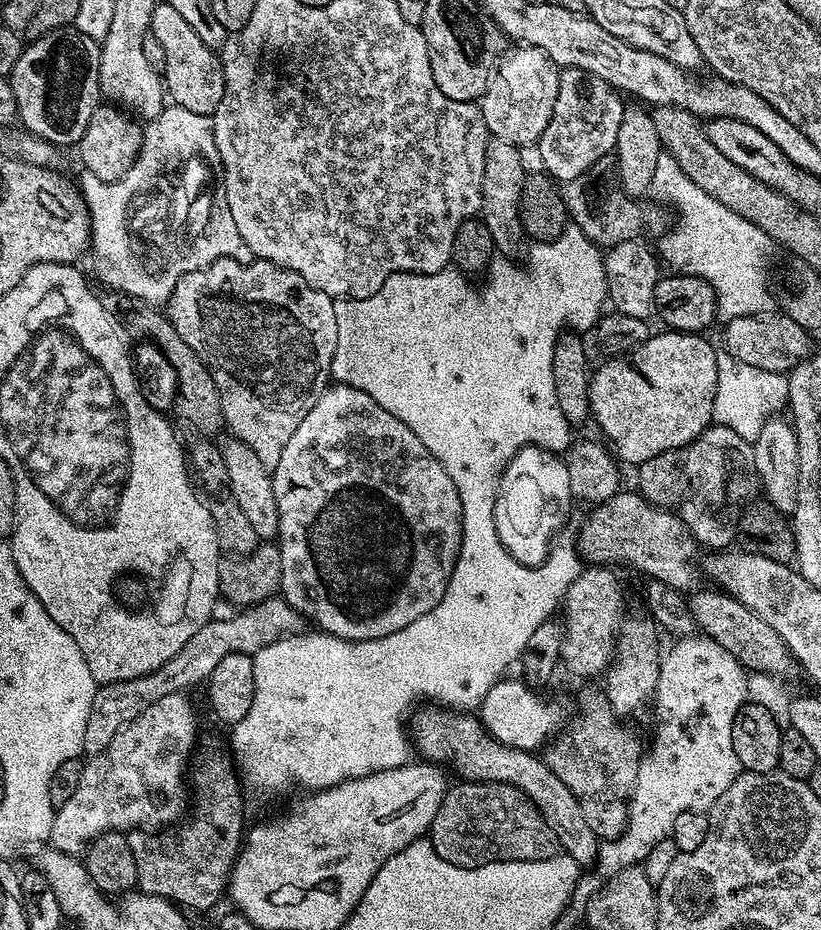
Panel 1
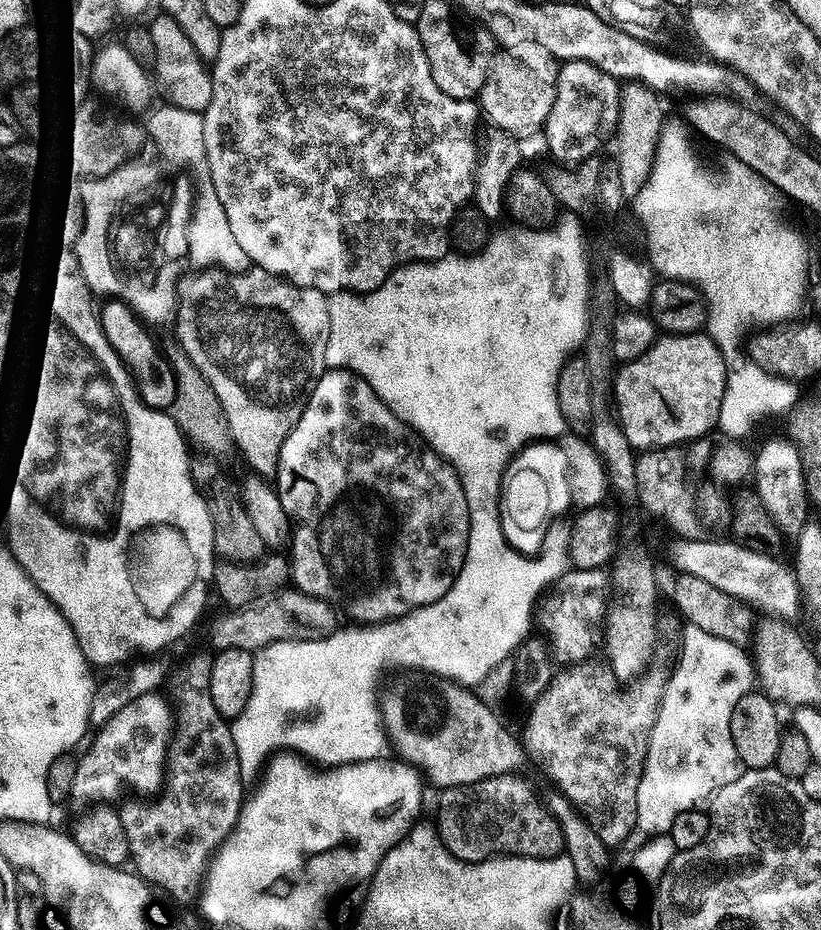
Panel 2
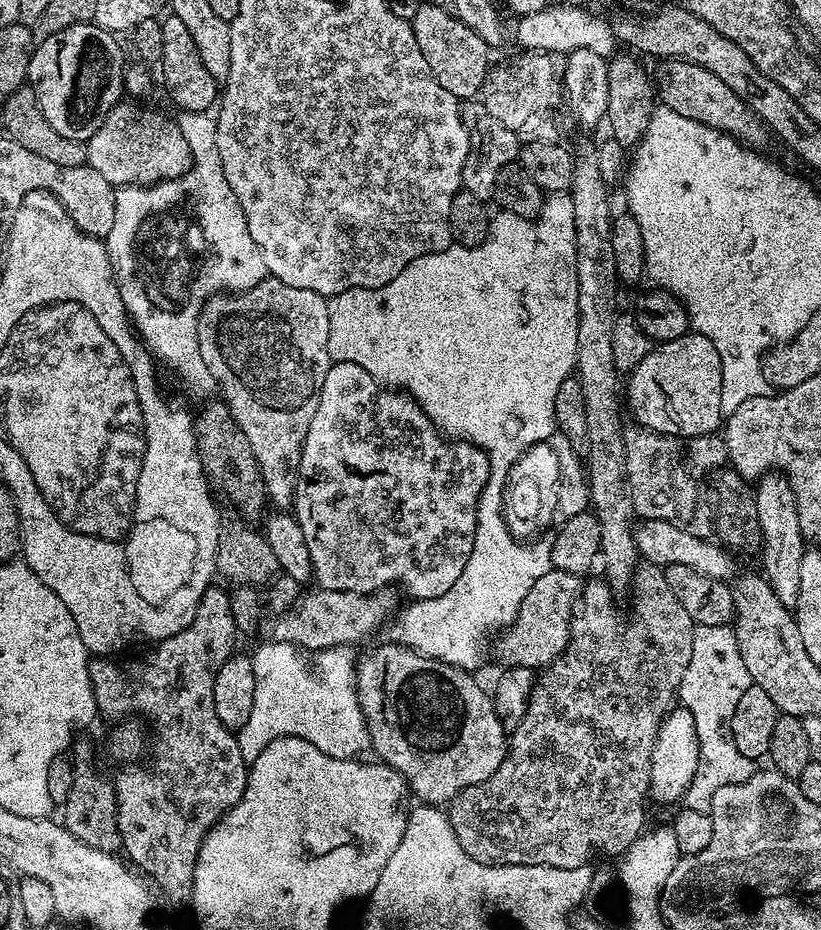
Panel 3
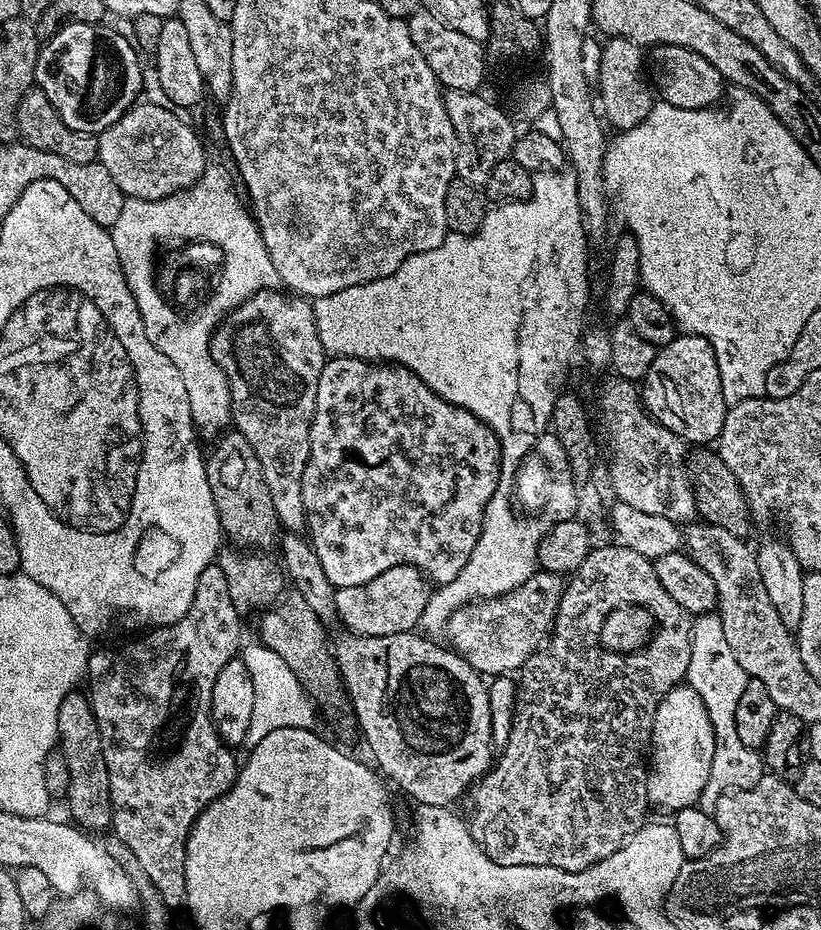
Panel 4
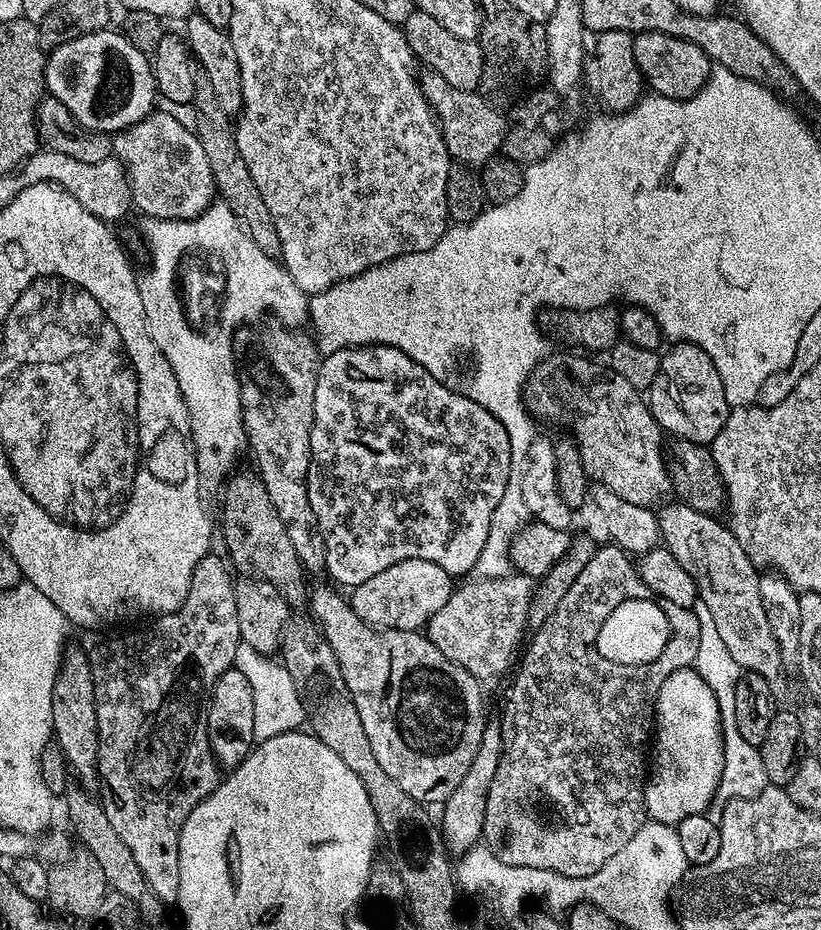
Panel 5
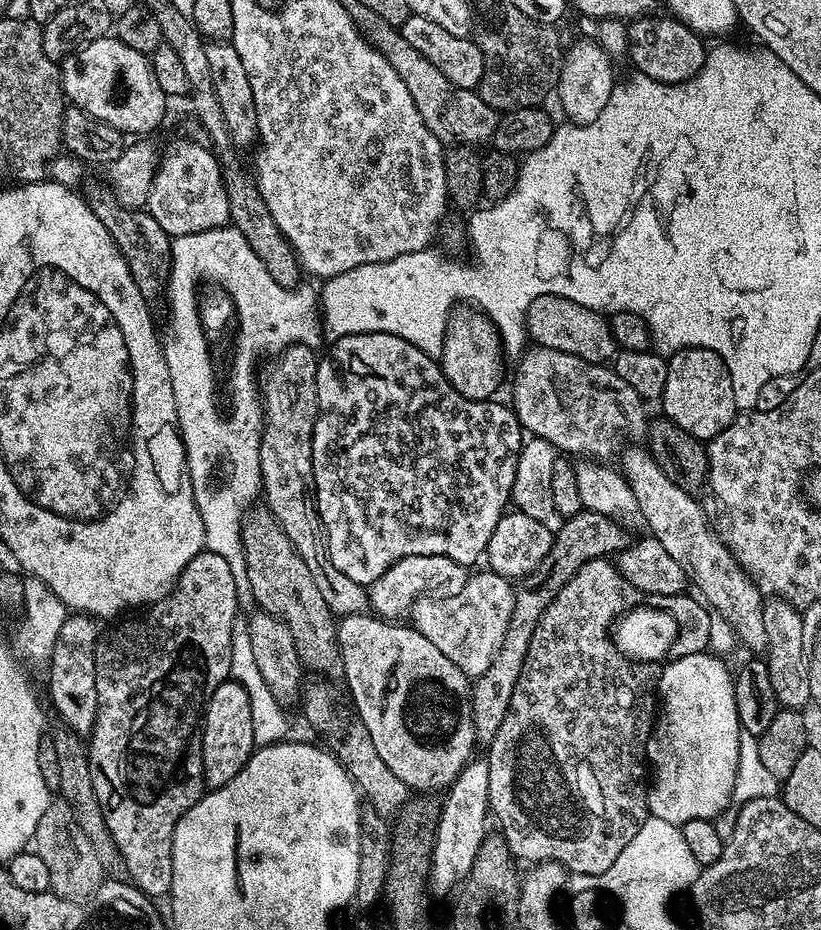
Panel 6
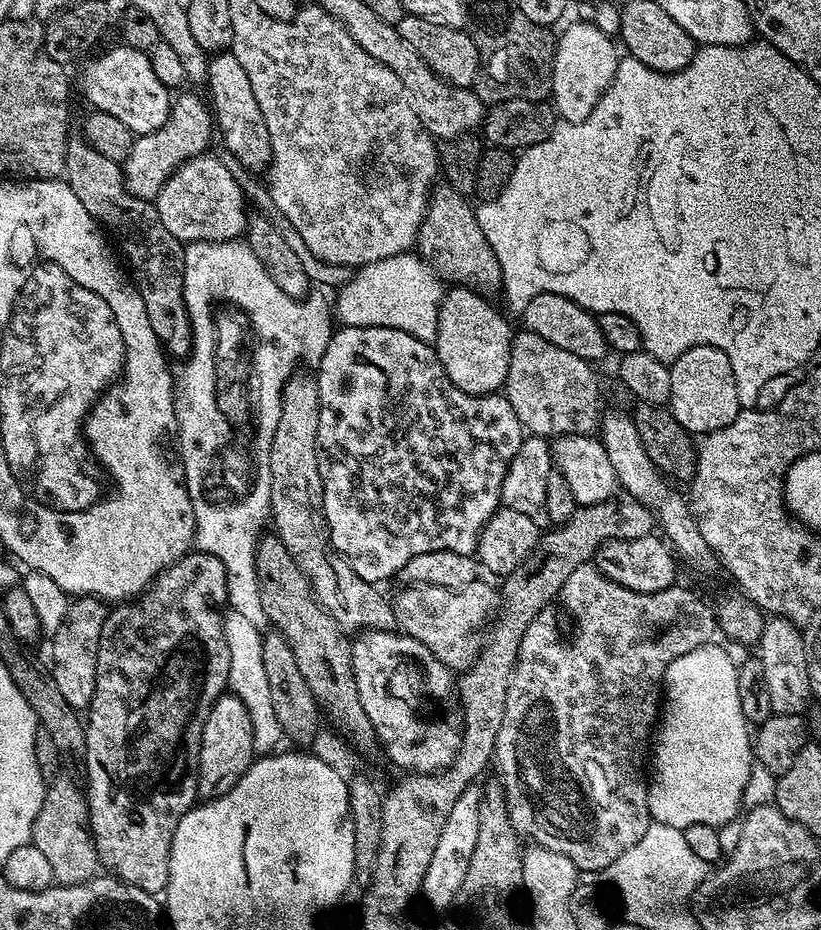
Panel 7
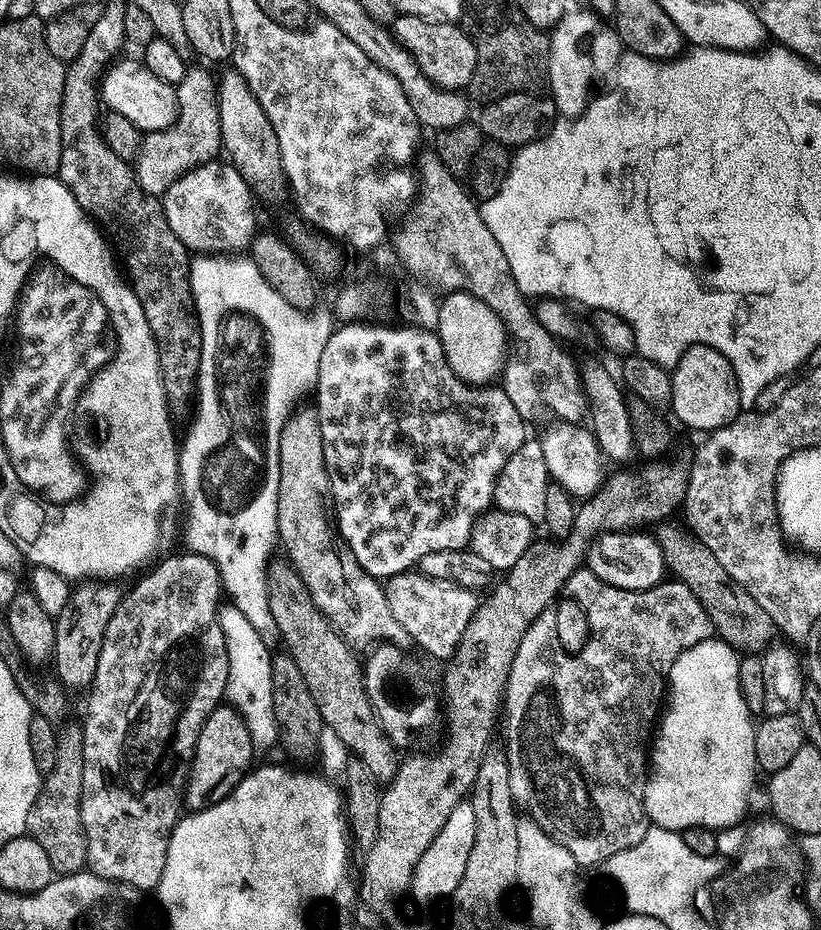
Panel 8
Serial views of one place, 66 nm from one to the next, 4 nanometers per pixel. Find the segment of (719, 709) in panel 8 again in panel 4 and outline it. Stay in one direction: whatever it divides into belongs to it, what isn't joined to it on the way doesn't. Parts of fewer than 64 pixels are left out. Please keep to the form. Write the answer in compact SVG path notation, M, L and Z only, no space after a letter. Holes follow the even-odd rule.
M689 686L669 690L658 702L654 730L650 735L650 759L646 764L649 805L668 814L693 807L707 784L714 752L715 732L702 698Z

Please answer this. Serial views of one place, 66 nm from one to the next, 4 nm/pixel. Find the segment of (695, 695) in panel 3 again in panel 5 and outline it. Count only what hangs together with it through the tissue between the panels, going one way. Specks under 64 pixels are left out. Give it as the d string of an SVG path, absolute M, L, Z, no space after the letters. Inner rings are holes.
M697 599L692 609L696 615L697 623L696 663L694 667L702 679L714 690L716 701L719 704L720 724L723 726L724 764L717 795L729 799L757 796L767 788L769 783L759 747L747 742L737 726L734 691L737 689L738 678L742 675L742 670L731 657L730 650L727 649L723 637L719 634L719 629L715 626L714 614L707 609L706 603Z

